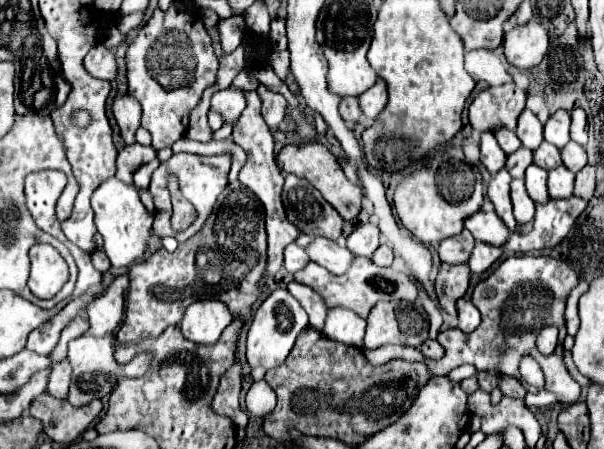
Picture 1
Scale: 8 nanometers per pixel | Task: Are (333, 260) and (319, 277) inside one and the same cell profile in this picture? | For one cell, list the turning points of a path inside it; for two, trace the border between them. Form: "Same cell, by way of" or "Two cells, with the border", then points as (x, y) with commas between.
Two cells, with the border (311, 261), (323, 266), (332, 274), (342, 275), (350, 269), (355, 256)

